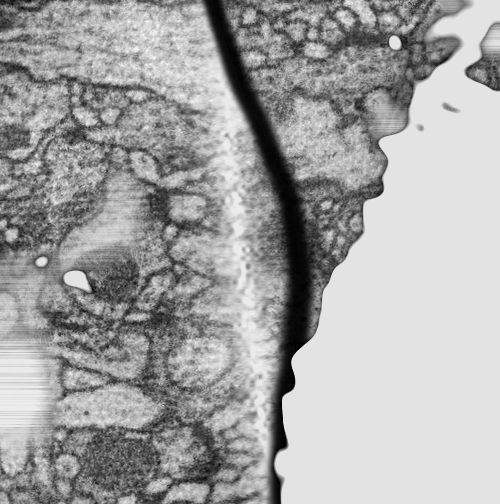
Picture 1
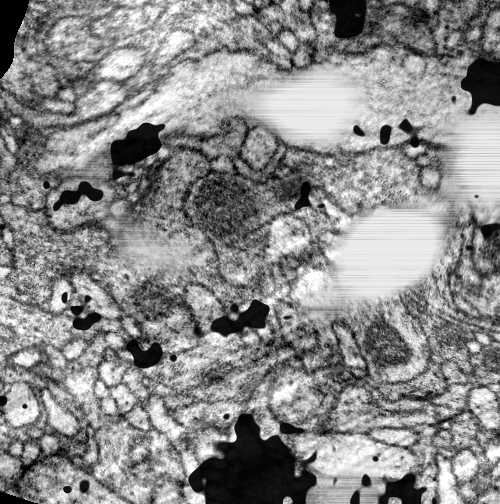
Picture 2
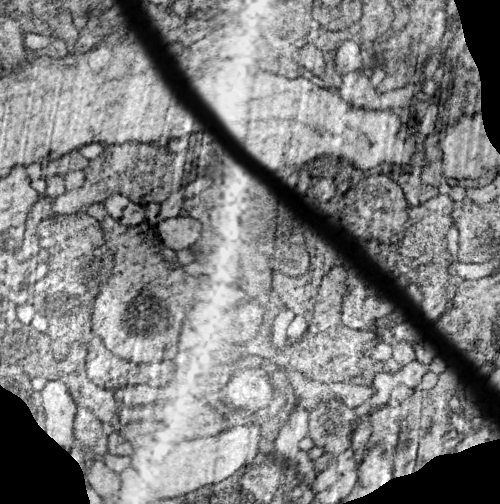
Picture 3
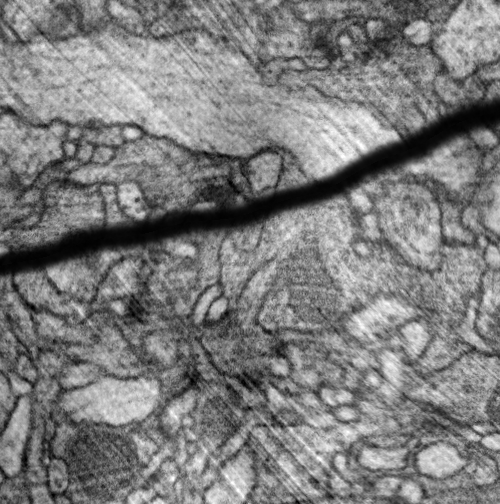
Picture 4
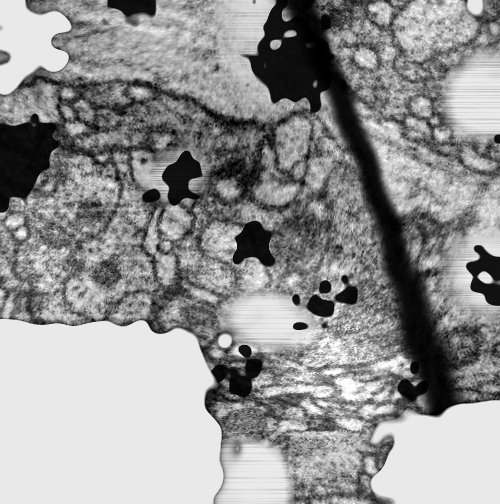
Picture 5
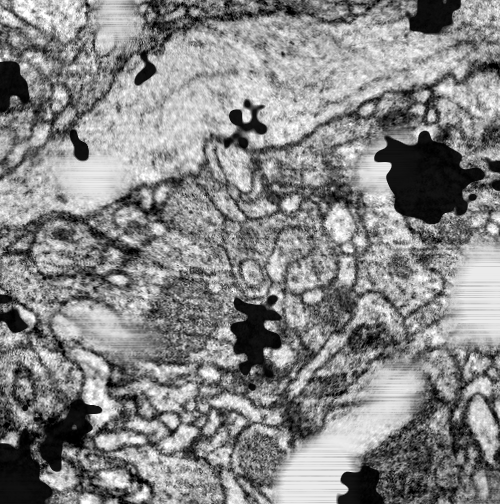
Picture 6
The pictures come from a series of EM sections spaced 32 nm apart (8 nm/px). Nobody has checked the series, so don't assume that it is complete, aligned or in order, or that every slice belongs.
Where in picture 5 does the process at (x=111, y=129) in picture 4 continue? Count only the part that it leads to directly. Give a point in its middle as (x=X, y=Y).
(x=111, y=95)

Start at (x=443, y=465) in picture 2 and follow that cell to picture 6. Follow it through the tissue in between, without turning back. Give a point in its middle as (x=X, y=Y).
(x=479, y=417)

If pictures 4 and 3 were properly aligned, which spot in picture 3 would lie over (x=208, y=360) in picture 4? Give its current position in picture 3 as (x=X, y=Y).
(x=306, y=378)

